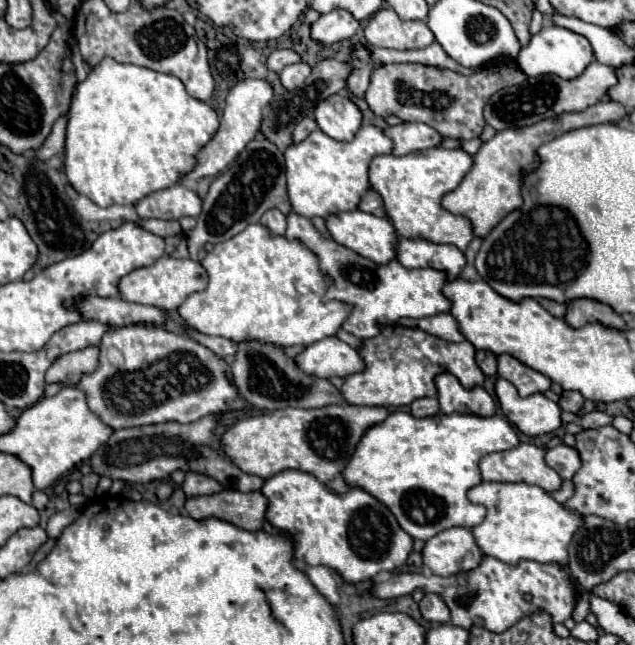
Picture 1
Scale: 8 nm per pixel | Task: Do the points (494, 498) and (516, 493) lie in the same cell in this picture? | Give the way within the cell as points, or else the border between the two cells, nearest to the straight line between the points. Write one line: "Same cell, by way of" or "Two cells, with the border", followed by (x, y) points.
Same cell, by way of (494, 487), (503, 487)

